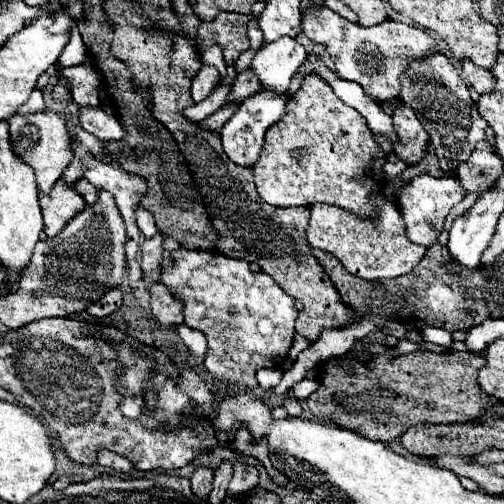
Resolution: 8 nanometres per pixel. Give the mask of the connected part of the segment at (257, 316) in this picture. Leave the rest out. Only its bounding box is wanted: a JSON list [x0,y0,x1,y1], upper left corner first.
[162,251,296,389]

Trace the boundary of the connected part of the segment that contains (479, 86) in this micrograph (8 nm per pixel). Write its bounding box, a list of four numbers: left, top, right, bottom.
[462,61,494,93]

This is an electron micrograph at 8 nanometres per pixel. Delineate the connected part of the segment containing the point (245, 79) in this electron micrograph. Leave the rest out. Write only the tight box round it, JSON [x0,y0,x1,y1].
[228,69,262,103]

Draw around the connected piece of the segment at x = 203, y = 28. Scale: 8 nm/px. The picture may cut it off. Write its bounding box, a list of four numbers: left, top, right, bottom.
[198,13,250,65]

